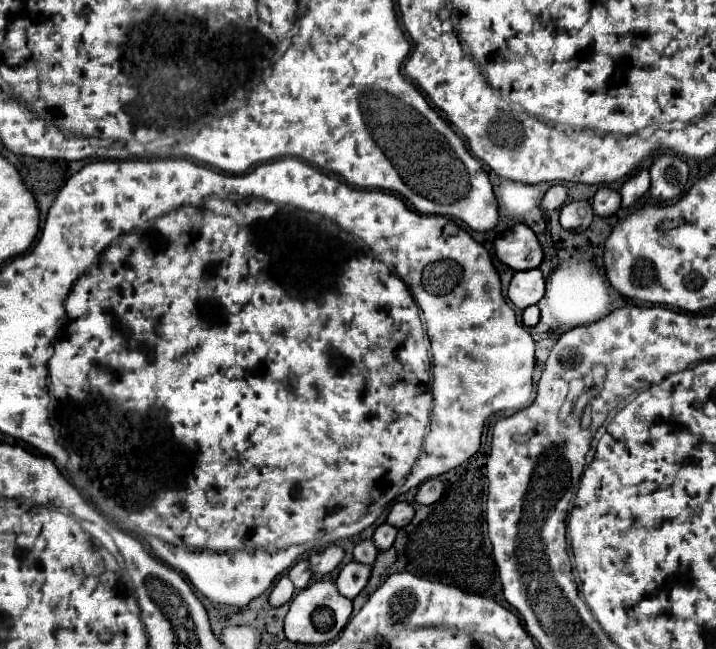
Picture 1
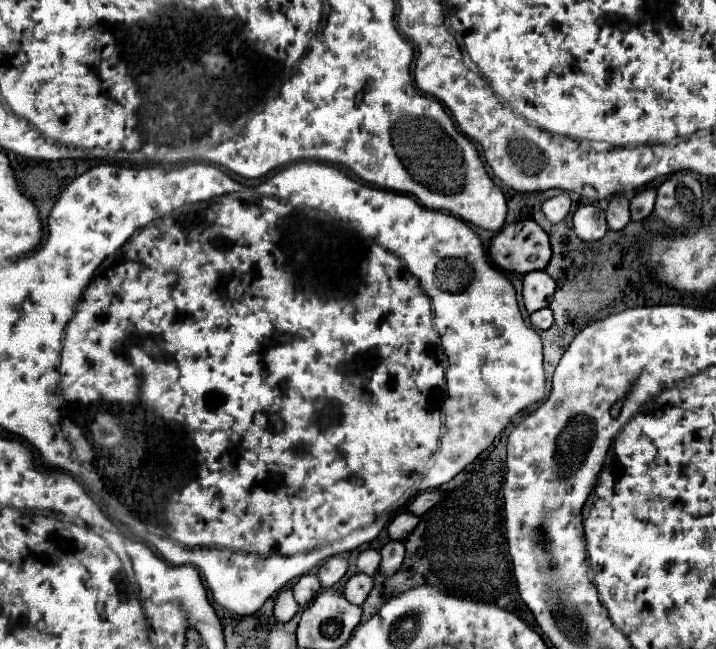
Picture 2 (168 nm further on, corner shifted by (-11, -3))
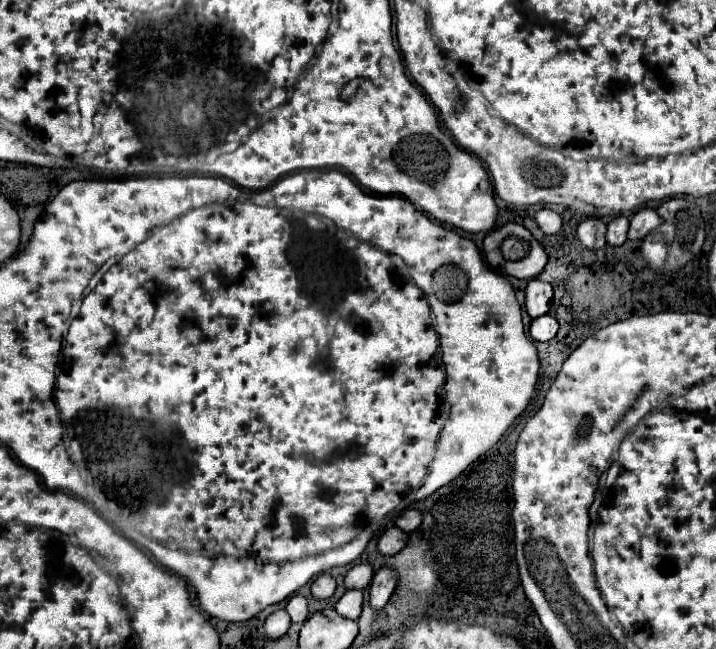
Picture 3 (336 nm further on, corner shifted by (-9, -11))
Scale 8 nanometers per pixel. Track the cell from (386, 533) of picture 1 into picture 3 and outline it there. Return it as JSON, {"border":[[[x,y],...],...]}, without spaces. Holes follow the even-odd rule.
{"border":[[[389,566],[379,568],[379,570],[375,572],[375,576],[373,576],[373,580],[371,580],[371,588],[369,588],[371,606],[373,606],[375,610],[381,610],[381,608],[387,604],[389,596],[393,594],[395,586],[397,586],[397,572],[395,572],[393,568],[389,568]]]}

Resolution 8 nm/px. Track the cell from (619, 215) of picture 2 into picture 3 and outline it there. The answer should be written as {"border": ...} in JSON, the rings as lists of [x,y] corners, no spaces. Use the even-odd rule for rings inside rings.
{"border":[[[617,216],[615,220],[611,220],[611,224],[607,226],[607,244],[621,246],[627,240],[627,230],[629,230],[629,218]]]}

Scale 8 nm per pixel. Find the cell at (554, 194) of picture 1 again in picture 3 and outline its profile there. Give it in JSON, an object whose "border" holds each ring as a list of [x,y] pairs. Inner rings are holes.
{"border":[[[549,208],[539,210],[539,212],[535,214],[535,222],[539,224],[539,228],[541,228],[545,234],[555,234],[555,232],[559,232],[559,230],[561,230],[561,224],[563,224],[561,216],[559,216],[557,212],[549,210]]]}

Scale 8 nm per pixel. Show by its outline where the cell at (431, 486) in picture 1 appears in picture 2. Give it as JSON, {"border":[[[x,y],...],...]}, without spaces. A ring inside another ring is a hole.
{"border":[[[429,490],[429,492],[421,492],[411,504],[409,504],[409,512],[413,512],[415,516],[423,516],[429,508],[433,508],[437,502],[441,500],[441,494],[439,492],[433,492],[433,490]]]}

